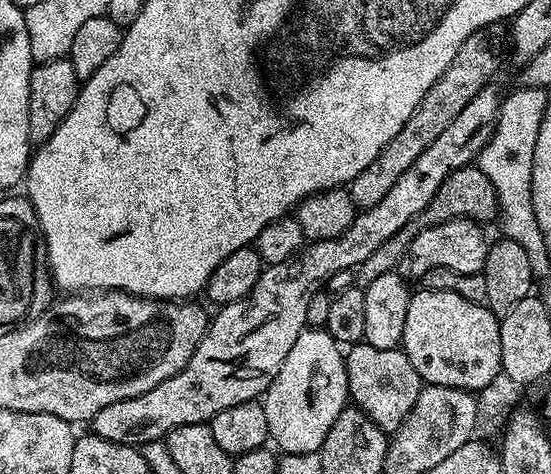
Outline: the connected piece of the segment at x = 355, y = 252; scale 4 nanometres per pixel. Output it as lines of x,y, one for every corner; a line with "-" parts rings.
489,87
478,91
478,95
474,95
474,99
466,103
466,107
462,107
458,119
454,119
454,123
450,123
450,127
446,127
446,131
442,131
442,135
438,135
438,139
434,139
434,143
430,143
426,151
422,151
422,155
414,161
410,171
406,171
406,175
398,179
398,183
390,189
390,195
386,195
382,203
357,212
356,218
344,234
336,238
313,240
290,259
267,266
260,272
258,283
254,283
254,287
245,297
229,305
221,305
215,310
204,338
198,343
194,355
190,355
182,371
158,383
158,387
146,391
141,397
122,399
118,403
110,403
110,407
102,407
102,411
98,411
98,415
92,417
91,432
95,436
112,441
115,445
143,447
147,441
167,438
168,433
178,427
211,422
212,417
218,415
218,411
226,411
226,407
238,407
238,403
255,401
267,393
278,371
282,371
282,363
286,363
290,347
294,347
298,335
307,326
306,310
309,309
310,299
327,286
328,280
336,272
343,269
355,270
367,257
374,255
374,251
378,251
378,247
382,247
386,239
398,235
398,231
402,231
406,223
410,223
418,214
426,211
426,207
430,207
430,203
440,194
448,178
457,169
473,164
479,158
486,143
492,138
492,132
496,130
496,120
500,114
502,97
501,94
496,94
494,89

